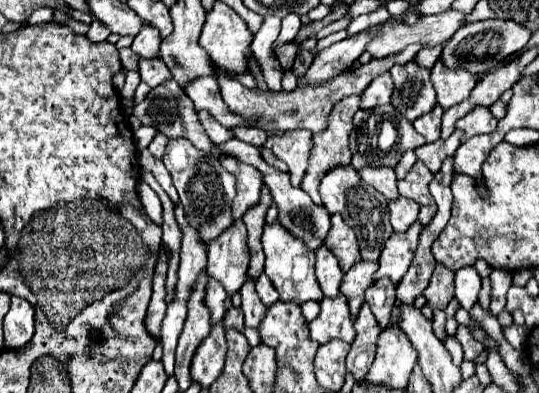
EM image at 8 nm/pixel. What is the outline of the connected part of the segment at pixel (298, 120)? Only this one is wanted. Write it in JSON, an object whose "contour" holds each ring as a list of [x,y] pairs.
{"contour":[[[218,76],[218,86],[222,92],[222,98],[226,106],[236,112],[244,114],[244,118],[250,116],[262,116],[264,122],[260,122],[262,130],[274,134],[276,130],[294,130],[294,128],[308,128],[314,134],[324,130],[324,86],[298,86],[294,92],[272,92],[272,90],[250,90],[242,86],[234,78]]]}

